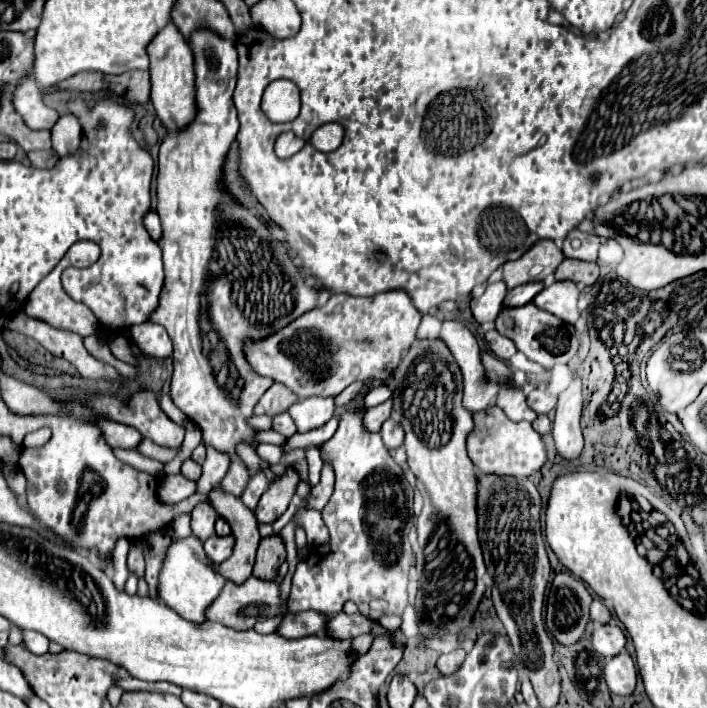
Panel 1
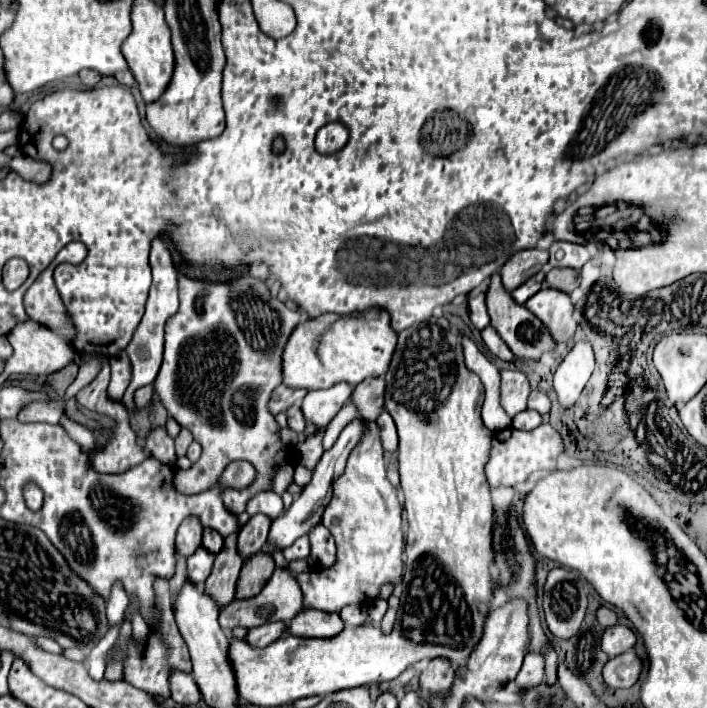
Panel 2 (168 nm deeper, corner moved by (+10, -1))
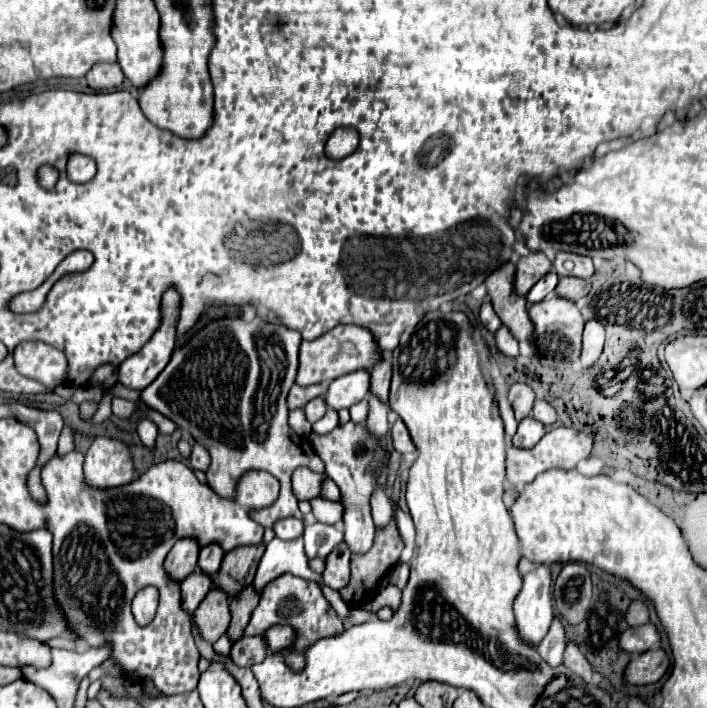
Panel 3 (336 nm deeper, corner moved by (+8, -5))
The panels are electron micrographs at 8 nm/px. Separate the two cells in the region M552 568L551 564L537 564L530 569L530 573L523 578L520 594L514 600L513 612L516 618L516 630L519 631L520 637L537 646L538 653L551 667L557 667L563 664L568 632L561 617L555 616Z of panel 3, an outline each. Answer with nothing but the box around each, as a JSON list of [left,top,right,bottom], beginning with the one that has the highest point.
[[513,564,555,646],[537,616,568,667]]

